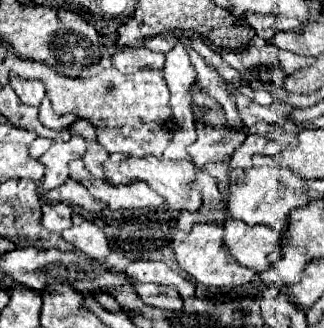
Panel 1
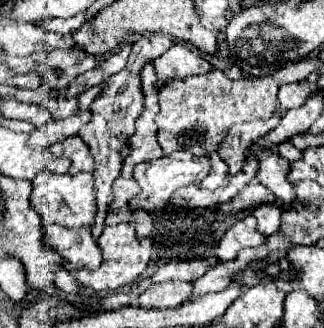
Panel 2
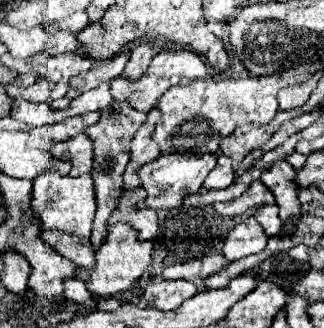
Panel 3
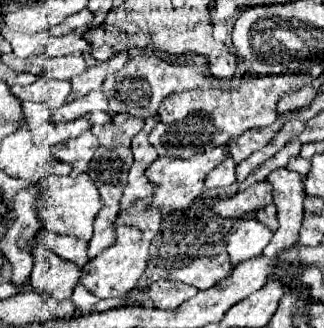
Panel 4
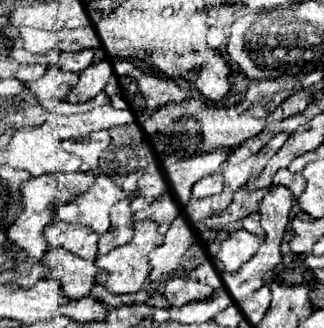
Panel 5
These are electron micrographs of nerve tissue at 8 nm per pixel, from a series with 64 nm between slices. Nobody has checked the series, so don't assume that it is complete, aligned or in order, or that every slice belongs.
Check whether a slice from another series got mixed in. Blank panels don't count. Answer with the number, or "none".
none

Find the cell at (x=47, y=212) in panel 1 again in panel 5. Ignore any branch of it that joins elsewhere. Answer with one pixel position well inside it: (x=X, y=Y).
(x=252, y=224)

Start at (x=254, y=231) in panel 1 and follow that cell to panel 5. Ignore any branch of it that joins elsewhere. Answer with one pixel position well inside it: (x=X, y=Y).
(x=78, y=239)

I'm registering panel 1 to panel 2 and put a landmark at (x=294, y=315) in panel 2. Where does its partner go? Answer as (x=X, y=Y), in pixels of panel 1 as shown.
(x=29, y=315)

